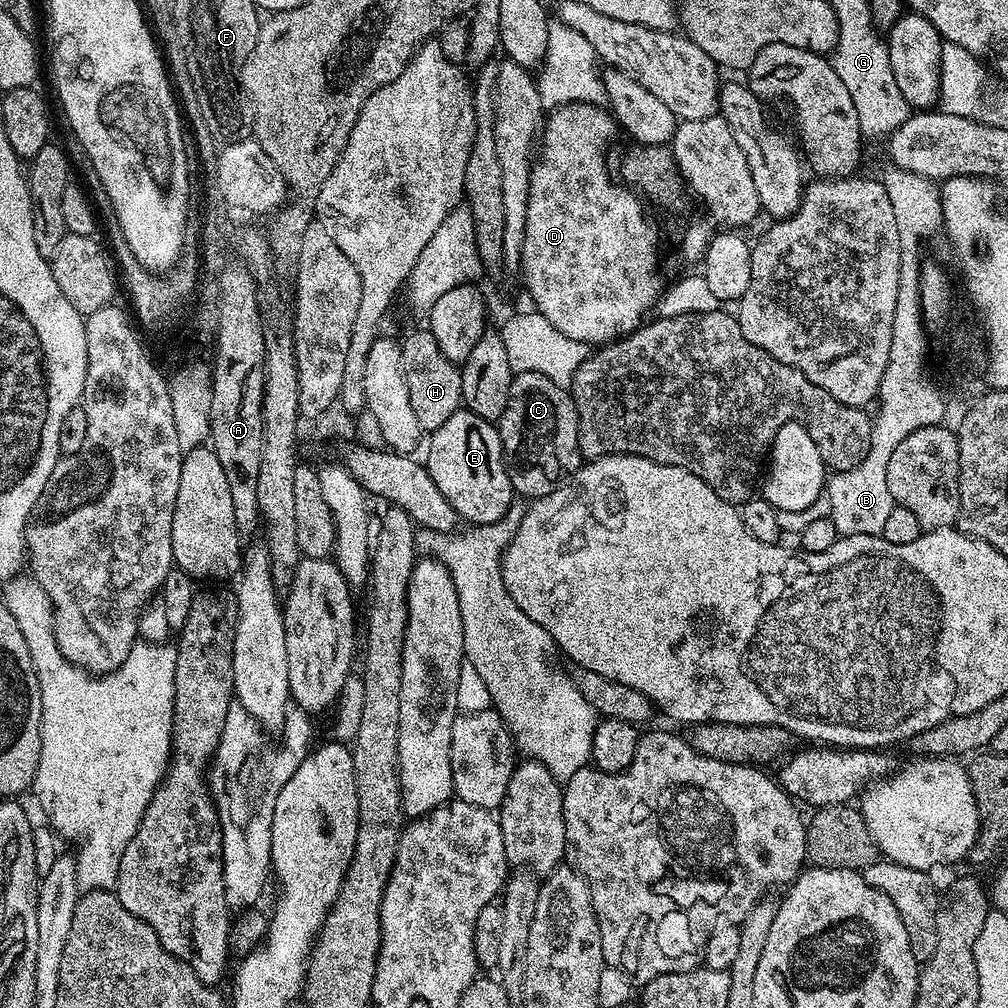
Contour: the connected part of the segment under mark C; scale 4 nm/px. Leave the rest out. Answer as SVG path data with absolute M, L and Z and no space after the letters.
M518 372L512 377L510 398L498 421L504 451L504 468L517 497L549 496L565 483L564 475L582 466L578 442L578 414L572 393L540 373Z

